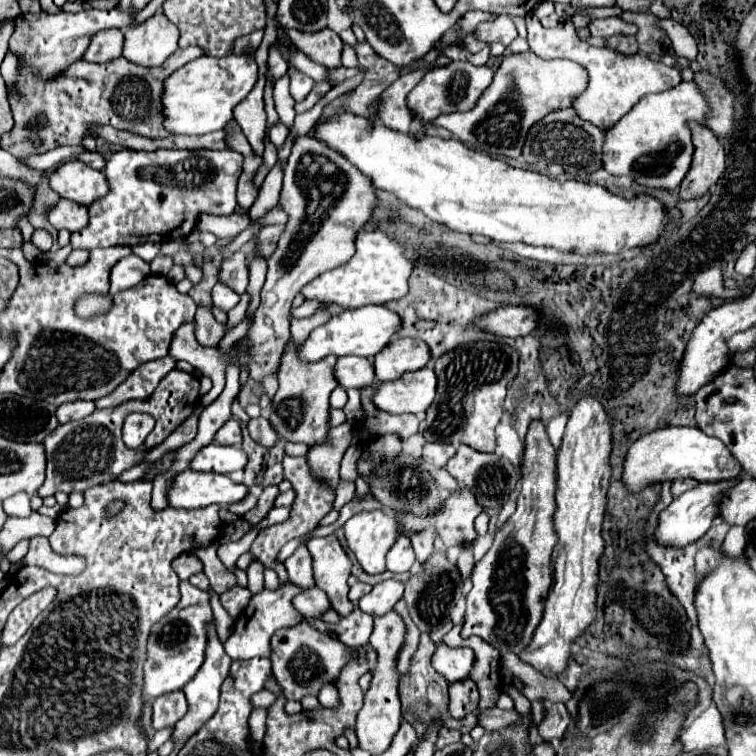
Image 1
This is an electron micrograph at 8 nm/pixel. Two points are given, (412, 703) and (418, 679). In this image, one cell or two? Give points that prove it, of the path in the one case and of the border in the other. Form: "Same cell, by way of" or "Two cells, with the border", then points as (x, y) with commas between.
Same cell, by way of (421, 693)

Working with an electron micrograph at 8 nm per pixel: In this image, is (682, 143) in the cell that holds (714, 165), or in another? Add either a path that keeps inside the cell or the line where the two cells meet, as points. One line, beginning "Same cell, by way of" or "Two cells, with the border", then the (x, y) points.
Two cells, with the border (678, 189), (690, 169), (692, 156), (694, 155), (694, 145), (687, 123), (697, 120), (703, 125), (706, 124)

